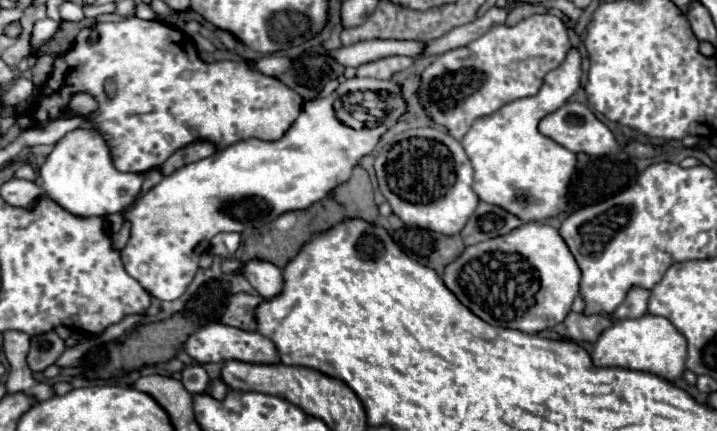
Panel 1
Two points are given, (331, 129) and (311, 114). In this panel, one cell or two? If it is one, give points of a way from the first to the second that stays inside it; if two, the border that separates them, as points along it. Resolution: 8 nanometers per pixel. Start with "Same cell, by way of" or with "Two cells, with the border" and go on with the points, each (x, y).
Same cell, by way of (321, 119)

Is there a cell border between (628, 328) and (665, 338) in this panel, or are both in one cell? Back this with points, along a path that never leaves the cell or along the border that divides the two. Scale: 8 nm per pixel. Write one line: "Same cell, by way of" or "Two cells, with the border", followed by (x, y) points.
Same cell, by way of (635, 342), (649, 345)

